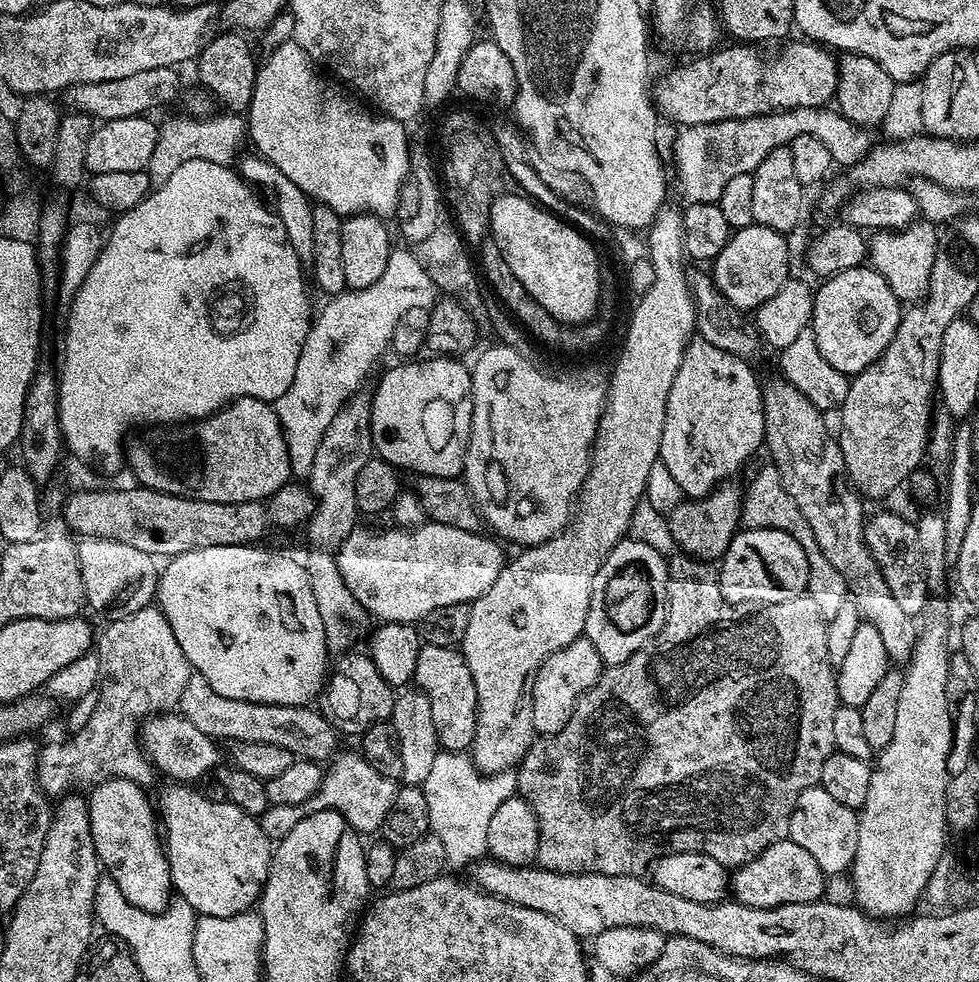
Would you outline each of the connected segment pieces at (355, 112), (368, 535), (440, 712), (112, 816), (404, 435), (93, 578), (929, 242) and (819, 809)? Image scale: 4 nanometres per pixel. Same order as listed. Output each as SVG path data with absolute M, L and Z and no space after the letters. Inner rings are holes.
M291 38L285 40L285 44L278 45L277 48L269 54L268 61L266 61L265 64L263 61L256 69L254 94L250 98L250 106L246 113L247 139L250 142L252 139L252 144L256 147L253 149L255 149L259 155L265 156L274 166L278 166L278 170L282 170L282 174L286 174L286 178L290 178L290 182L294 182L294 186L298 186L298 190L305 192L309 200L316 204L326 205L330 210L337 212L341 218L347 218L357 214L371 214L381 218L391 217L398 206L398 198L400 197L404 180L408 177L408 145L410 143L410 136L404 133L405 125L401 123L401 121L393 120L390 116L377 114L367 107L364 107L365 109L359 108L359 106L351 100L353 97L349 95L335 79L325 75L318 67L316 61L310 58L310 54L306 54L306 50L302 50L302 46L298 46L295 40Z
M422 524L407 530L400 526L384 528L381 532L376 528L357 526L342 541L340 547L335 549L336 565L350 594L354 594L367 615L369 612L370 615L377 616L377 621L415 625L422 614L430 614L430 610L438 610L438 606L471 605L472 601L486 594L486 590L490 590L494 582L498 582L498 574L506 563L506 555L504 556L503 550L499 548L501 545L491 535L488 537L480 532L458 530L445 524Z
M424 644L418 654L414 684L430 700L441 749L446 752L467 753L476 733L478 690L474 686L474 674L470 674L470 666L466 666L464 661L463 651Z
M116 776L102 780L91 792L92 796L87 797L90 830L103 871L118 882L118 888L134 906L147 912L164 911L174 889L153 797L151 800L144 793L147 791L134 781Z
M456 358L420 359L400 362L377 382L376 392L371 393L372 447L379 459L401 469L409 468L412 474L459 477L464 470L464 455L472 429L472 374L469 365L459 364L461 361Z
M89 536L76 544L78 566L81 570L84 599L87 607L96 612L109 612L109 617L138 614L156 600L156 587L161 569L157 557L146 554L126 542Z
M916 220L907 228L879 229L869 237L869 265L885 278L890 290L894 290L897 300L919 302L927 296L930 270L934 270L934 258L938 247L936 232L937 227L931 221Z
M818 786L802 790L790 814L788 839L802 846L802 850L807 850L825 874L847 873L851 869L854 854L858 850L857 809L842 806L842 802L836 801L831 794L826 794L826 790Z

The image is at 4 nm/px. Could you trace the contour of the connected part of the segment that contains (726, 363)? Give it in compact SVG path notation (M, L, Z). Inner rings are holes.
M692 338L684 348L684 357L666 398L659 463L662 468L664 464L669 478L685 492L685 497L705 497L721 482L727 481L727 476L734 475L743 466L744 460L761 451L764 443L762 384L759 379L756 381L752 367L749 361L720 350L714 342Z

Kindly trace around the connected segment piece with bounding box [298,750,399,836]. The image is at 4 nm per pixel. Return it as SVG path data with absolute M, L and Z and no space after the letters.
M356 750L342 752L337 753L327 765L323 780L315 794L306 802L298 804L300 819L324 809L334 809L336 812L342 813L348 824L357 832L366 836L370 832L376 831L377 833L383 827L385 819L392 809L399 787L394 780L388 779L374 770L374 766L370 766L366 762L363 753Z

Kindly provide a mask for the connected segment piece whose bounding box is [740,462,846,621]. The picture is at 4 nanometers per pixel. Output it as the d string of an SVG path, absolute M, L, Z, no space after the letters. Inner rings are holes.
M771 462L765 463L765 468L760 468L756 472L756 477L748 484L747 490L743 493L742 503L740 506L740 524L744 528L773 528L774 530L786 530L791 534L797 542L804 547L809 558L815 558L814 567L808 574L808 589L813 600L816 601L820 615L825 621L832 620L834 614L838 614L838 610L845 607L846 604L846 585L842 574L838 574L838 570L834 570L834 566L830 566L830 562L826 562L826 558L820 555L818 546L814 542L814 534L810 530L810 526L806 526L806 518L802 518L802 510L798 510L798 506L794 506L794 498L790 498L790 494L786 494L786 486L782 486L782 478L778 478L778 470Z

